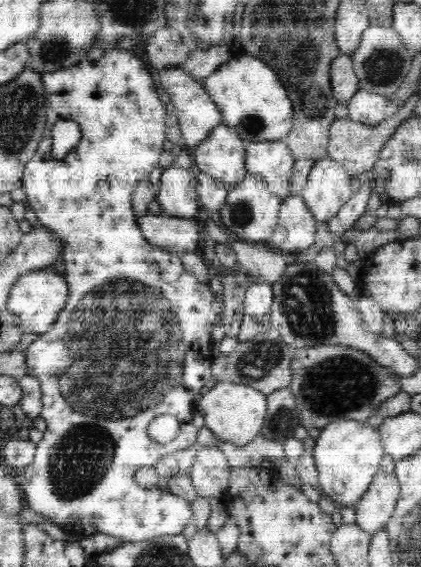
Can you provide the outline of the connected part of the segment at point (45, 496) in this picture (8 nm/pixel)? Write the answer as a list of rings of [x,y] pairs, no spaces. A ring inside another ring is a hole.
[[[95,47],[87,51],[85,59],[81,59],[73,67],[61,67],[57,71],[42,74],[42,82],[45,92],[45,112],[47,112],[44,135],[37,151],[26,163],[22,173],[22,189],[26,193],[29,207],[36,213],[40,225],[55,232],[62,241],[63,254],[61,258],[65,264],[65,278],[69,286],[69,297],[65,309],[57,316],[55,323],[27,347],[25,351],[25,363],[27,374],[39,378],[42,389],[42,410],[40,417],[47,424],[43,434],[43,441],[36,445],[36,453],[32,463],[29,463],[21,473],[17,474],[19,488],[23,492],[23,502],[26,507],[41,514],[44,520],[48,520],[63,533],[80,539],[98,533],[112,535],[122,539],[123,542],[139,542],[151,538],[159,538],[166,535],[179,535],[187,525],[195,523],[195,516],[191,510],[190,502],[185,502],[169,489],[161,490],[143,489],[135,481],[135,473],[141,468],[154,467],[171,453],[187,449],[196,444],[198,429],[192,422],[195,411],[195,394],[199,393],[206,383],[212,378],[211,361],[212,355],[211,331],[215,323],[223,315],[224,300],[213,294],[208,284],[203,284],[193,273],[189,273],[181,263],[179,256],[160,248],[154,248],[147,244],[144,235],[138,226],[138,216],[132,208],[132,197],[135,186],[141,179],[149,179],[149,174],[159,166],[159,157],[166,139],[166,105],[159,99],[155,81],[149,72],[150,68],[135,54],[129,50],[104,49]],[[61,120],[73,120],[81,128],[81,141],[69,149],[63,157],[57,157],[52,153],[52,129],[55,123]],[[162,413],[174,415],[179,421],[180,429],[173,441],[163,445],[149,437],[147,427],[153,417]]]

